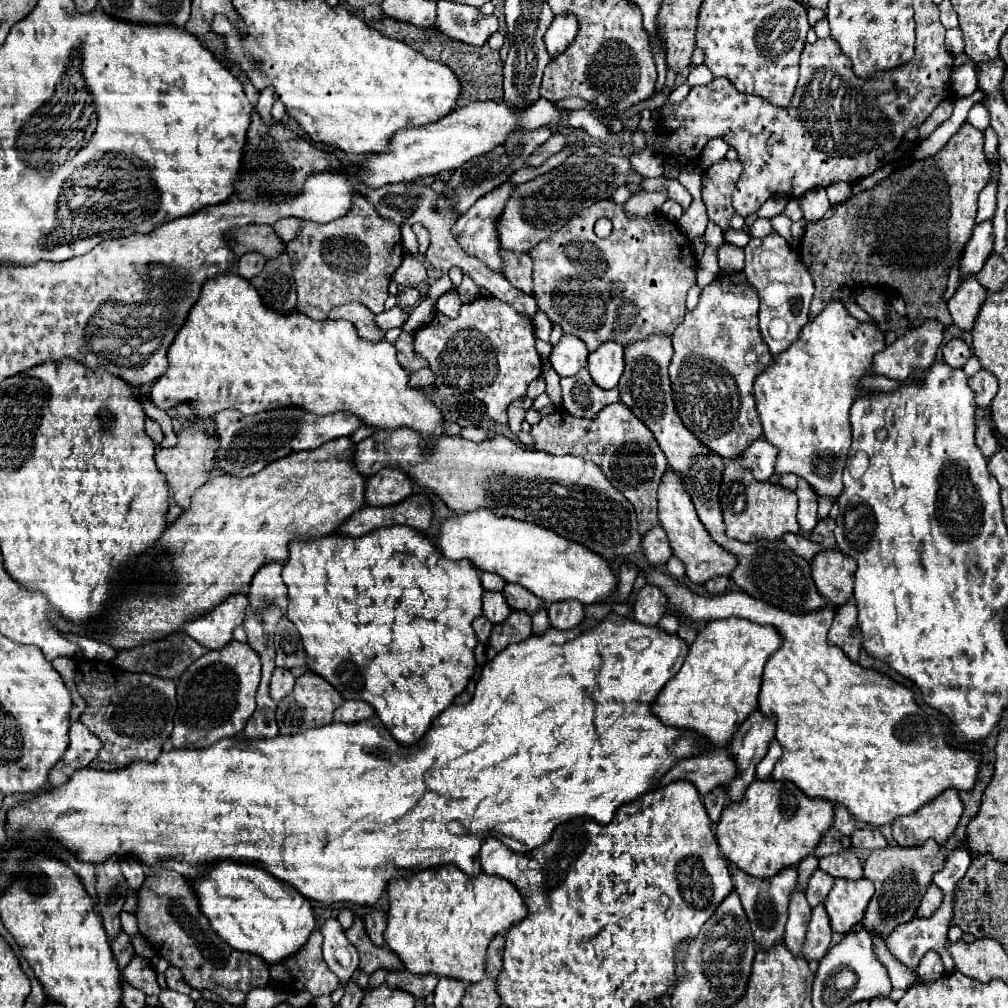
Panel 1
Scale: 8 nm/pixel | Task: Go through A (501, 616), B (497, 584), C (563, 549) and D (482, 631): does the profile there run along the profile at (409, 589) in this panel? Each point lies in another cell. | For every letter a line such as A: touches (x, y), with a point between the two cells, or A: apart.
A: touches (482, 602)
B: touches (480, 581)
C: touches (456, 559)
D: touches (474, 629)

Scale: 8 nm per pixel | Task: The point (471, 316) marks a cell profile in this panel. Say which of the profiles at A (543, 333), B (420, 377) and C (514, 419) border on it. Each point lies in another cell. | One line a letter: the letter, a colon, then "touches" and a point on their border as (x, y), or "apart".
A: touches (533, 328)
B: touches (434, 374)
C: touches (509, 405)

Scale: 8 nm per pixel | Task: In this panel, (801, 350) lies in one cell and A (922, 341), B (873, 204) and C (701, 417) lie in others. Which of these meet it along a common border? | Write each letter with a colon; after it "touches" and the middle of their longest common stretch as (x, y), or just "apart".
A: touches (873, 358)
B: touches (820, 311)
C: touches (754, 397)

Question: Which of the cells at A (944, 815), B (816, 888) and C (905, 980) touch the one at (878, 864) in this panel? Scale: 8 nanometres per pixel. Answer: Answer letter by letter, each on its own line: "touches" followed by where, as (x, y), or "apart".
A: touches (920, 845)
B: apart
C: touches (878, 934)

